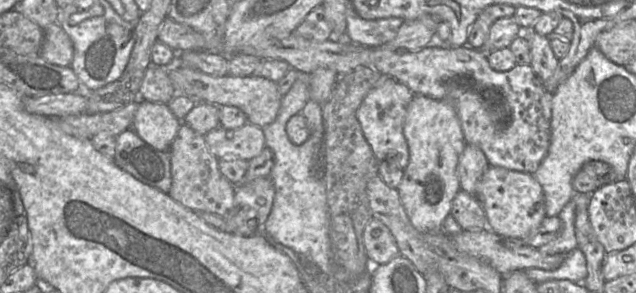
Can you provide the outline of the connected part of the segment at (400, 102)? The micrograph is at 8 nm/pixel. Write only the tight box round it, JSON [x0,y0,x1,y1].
[356,76,414,169]

